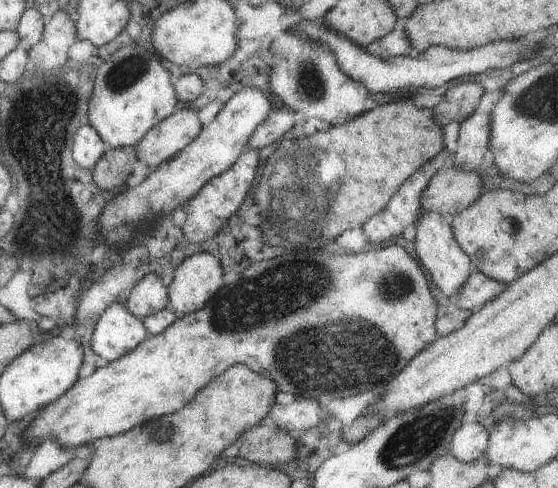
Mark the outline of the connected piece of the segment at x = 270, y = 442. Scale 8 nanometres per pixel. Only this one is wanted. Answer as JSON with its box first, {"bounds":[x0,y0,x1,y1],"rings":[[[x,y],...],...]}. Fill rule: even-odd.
{"bounds":[235,421,298,468],"rings":[[[263,421],[242,433],[235,445],[238,456],[245,461],[275,468],[289,463],[298,448],[295,437],[275,425],[265,425]]]}

